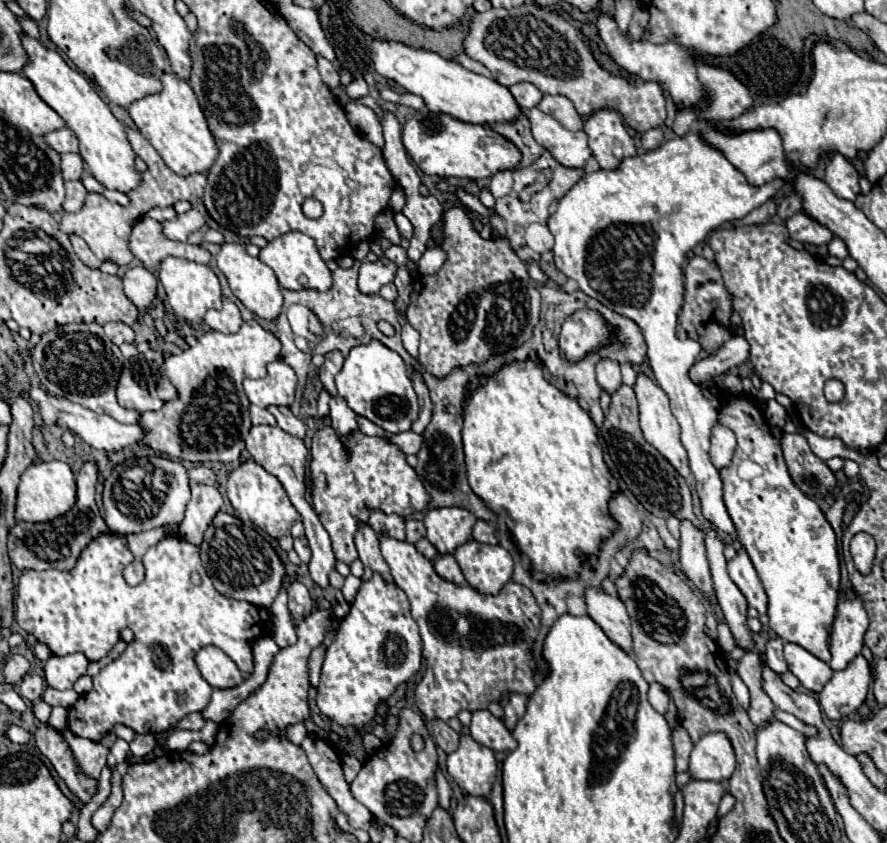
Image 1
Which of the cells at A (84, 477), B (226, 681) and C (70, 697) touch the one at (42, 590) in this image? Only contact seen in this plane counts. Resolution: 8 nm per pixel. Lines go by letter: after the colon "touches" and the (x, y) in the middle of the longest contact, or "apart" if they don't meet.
A: touches (74, 565)
B: touches (219, 649)
C: touches (73, 702)

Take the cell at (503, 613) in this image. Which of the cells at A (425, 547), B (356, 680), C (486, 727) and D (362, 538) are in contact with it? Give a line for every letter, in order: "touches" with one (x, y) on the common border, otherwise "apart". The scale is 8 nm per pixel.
A: touches (422, 554)
B: touches (415, 621)
C: touches (479, 710)
D: touches (385, 560)

